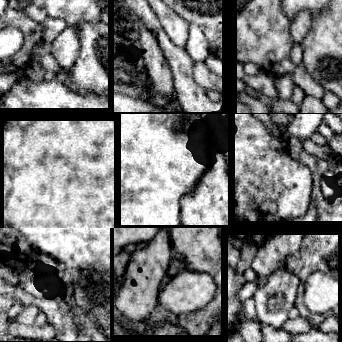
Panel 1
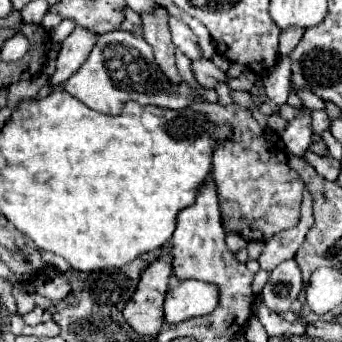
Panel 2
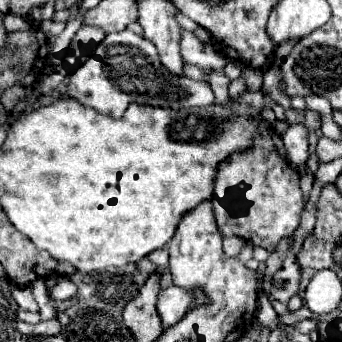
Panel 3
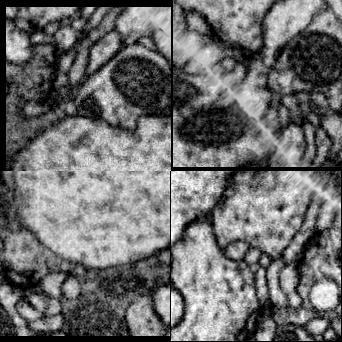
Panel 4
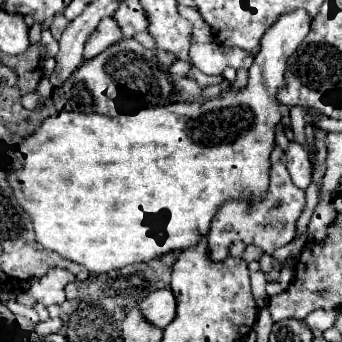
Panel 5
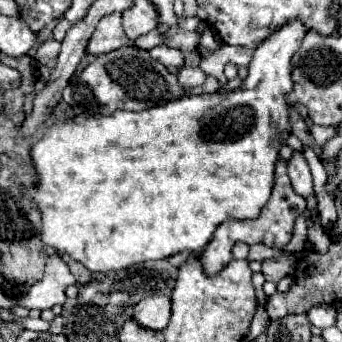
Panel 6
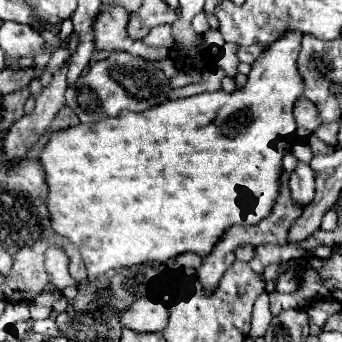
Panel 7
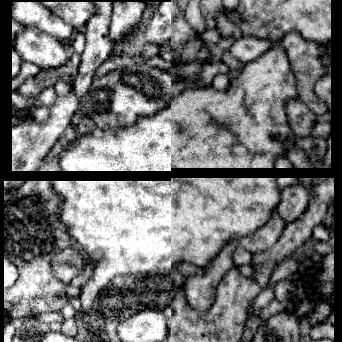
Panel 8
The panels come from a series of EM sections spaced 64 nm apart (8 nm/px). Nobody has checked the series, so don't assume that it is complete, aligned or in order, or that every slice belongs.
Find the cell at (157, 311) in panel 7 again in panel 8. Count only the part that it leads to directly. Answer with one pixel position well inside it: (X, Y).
(148, 328)

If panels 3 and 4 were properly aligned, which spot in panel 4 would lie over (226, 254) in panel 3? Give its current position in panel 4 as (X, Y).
(228, 256)

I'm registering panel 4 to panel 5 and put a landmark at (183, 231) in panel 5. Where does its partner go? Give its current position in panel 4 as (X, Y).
(185, 233)

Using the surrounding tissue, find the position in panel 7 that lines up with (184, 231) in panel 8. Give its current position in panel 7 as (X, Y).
(192, 225)

